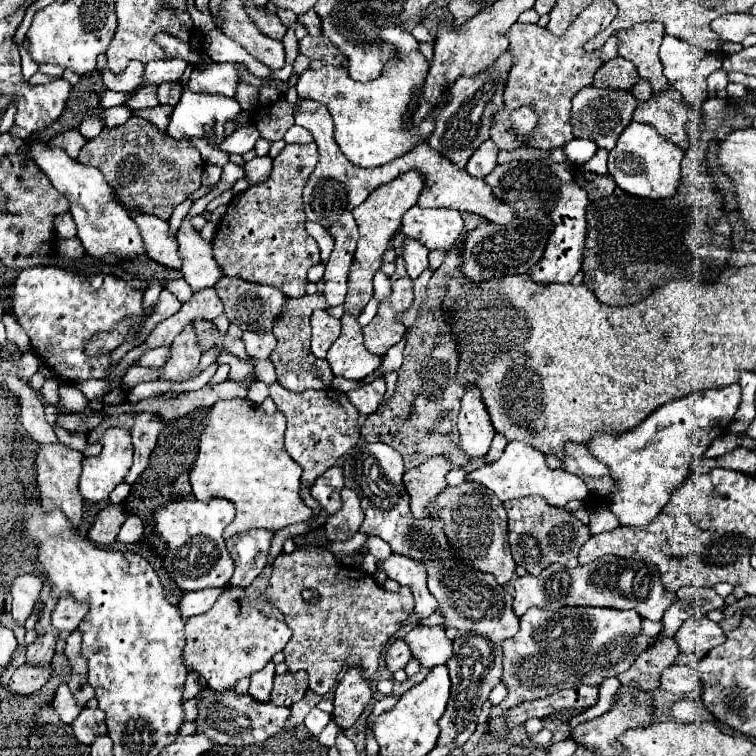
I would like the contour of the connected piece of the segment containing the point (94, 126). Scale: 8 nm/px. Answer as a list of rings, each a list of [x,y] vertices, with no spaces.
[[[97,108],[97,110],[81,124],[79,132],[81,132],[81,136],[83,136],[85,140],[93,140],[93,138],[101,132],[101,118],[99,118],[99,112],[101,112],[101,108]]]

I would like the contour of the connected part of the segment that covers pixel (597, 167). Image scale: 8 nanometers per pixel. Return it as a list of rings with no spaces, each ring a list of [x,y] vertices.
[[[597,148],[597,152],[591,156],[591,160],[585,162],[585,168],[589,168],[591,172],[597,172],[597,174],[607,174],[607,156],[609,156],[607,150]]]

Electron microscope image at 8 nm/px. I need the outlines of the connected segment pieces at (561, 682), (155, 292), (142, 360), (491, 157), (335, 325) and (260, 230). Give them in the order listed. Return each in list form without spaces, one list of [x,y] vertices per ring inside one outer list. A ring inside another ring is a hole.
[[[529,608],[521,616],[521,628],[519,632],[503,642],[503,678],[501,682],[507,686],[509,694],[507,698],[491,710],[491,730],[489,734],[495,740],[501,740],[509,726],[505,726],[505,716],[511,708],[519,706],[527,700],[537,700],[555,694],[563,688],[577,688],[581,684],[601,684],[605,678],[617,676],[625,672],[641,652],[645,652],[655,638],[649,638],[641,634],[641,616],[633,610],[613,610],[613,608],[561,608],[559,612],[541,610],[541,608]]]
[[[151,280],[149,290],[143,294],[143,308],[145,308],[145,312],[155,308],[155,304],[159,300],[159,292],[161,292],[161,282],[159,280]]]
[[[161,346],[161,348],[153,348],[153,350],[147,350],[145,354],[141,354],[135,362],[135,366],[165,366],[169,358],[169,348],[167,346]]]
[[[485,140],[485,142],[473,152],[473,156],[469,158],[465,170],[467,170],[471,176],[485,178],[485,176],[491,174],[493,168],[497,166],[497,152],[499,152],[499,148],[493,144],[493,140]]]
[[[315,310],[311,316],[311,328],[313,328],[313,336],[311,336],[311,352],[317,358],[325,358],[327,350],[331,348],[331,344],[339,338],[341,332],[341,322],[333,316],[329,316],[323,310]]]
[[[313,142],[287,144],[273,160],[267,182],[247,188],[229,202],[213,238],[215,260],[227,276],[275,286],[289,298],[305,296],[307,272],[321,262],[319,246],[305,230],[305,212],[301,208],[303,188],[317,166],[317,158],[317,146]]]

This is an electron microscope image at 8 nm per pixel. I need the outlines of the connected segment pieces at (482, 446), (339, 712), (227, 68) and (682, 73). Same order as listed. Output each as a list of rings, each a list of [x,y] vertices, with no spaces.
[[[477,384],[465,390],[465,396],[461,400],[461,412],[459,412],[459,434],[461,434],[461,448],[471,454],[487,454],[491,448],[491,440],[495,436],[489,412],[483,404],[481,390]]]
[[[351,668],[345,672],[343,680],[339,682],[333,698],[333,720],[339,728],[351,728],[355,720],[363,714],[367,704],[371,702],[373,692],[369,688],[369,682],[361,678],[359,668]]]
[[[223,62],[223,64],[209,64],[203,68],[195,68],[187,80],[187,86],[193,92],[235,96],[239,82],[241,82],[241,72],[237,64]]]
[[[665,34],[663,42],[661,42],[659,58],[663,62],[663,74],[669,80],[669,84],[673,84],[673,88],[681,92],[685,104],[695,104],[697,100],[699,102],[707,100],[703,90],[693,82],[693,72],[703,56],[705,56],[705,52],[699,46],[679,40],[675,36]]]

